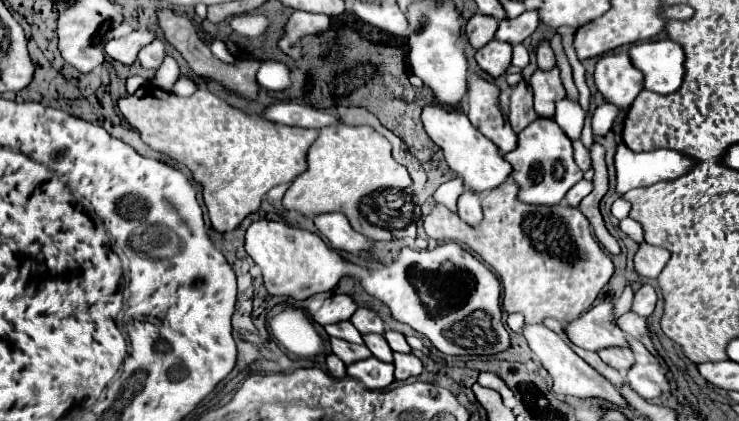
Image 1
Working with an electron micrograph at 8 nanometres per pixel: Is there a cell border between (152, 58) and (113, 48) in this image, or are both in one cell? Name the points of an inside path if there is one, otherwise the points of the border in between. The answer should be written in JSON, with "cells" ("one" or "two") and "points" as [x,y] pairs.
{"cells":"two","points":[[138,61],[138,55],[141,51],[141,48],[144,48],[147,44],[150,44],[156,38]]}

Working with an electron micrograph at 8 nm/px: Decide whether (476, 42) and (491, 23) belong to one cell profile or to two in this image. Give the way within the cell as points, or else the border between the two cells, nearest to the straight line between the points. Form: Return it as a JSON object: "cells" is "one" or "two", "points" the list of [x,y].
{"cells":"one","points":[[484,33]]}

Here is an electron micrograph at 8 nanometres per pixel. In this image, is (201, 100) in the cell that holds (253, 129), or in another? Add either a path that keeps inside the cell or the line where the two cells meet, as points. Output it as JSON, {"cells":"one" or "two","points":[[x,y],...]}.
{"cells":"one","points":[[250,124],[211,110]]}

